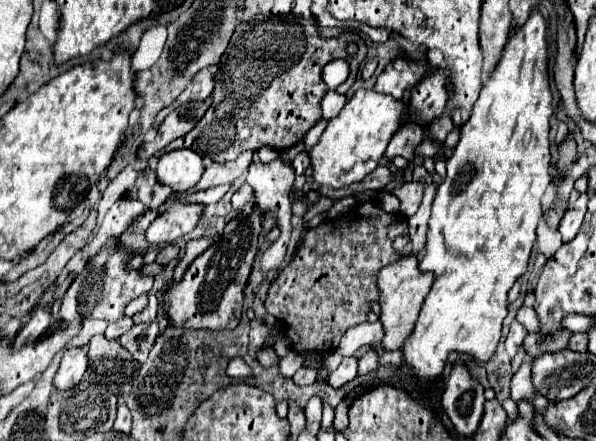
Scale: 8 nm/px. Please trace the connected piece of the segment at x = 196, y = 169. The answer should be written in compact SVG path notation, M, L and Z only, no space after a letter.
M188 148L164 152L156 168L158 180L178 194L190 190L200 180L202 172L204 172L202 158Z

